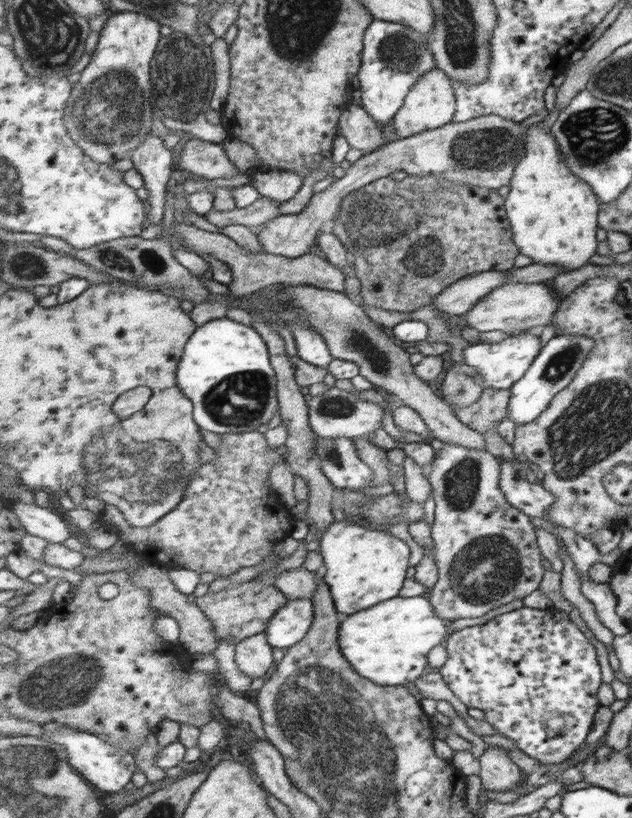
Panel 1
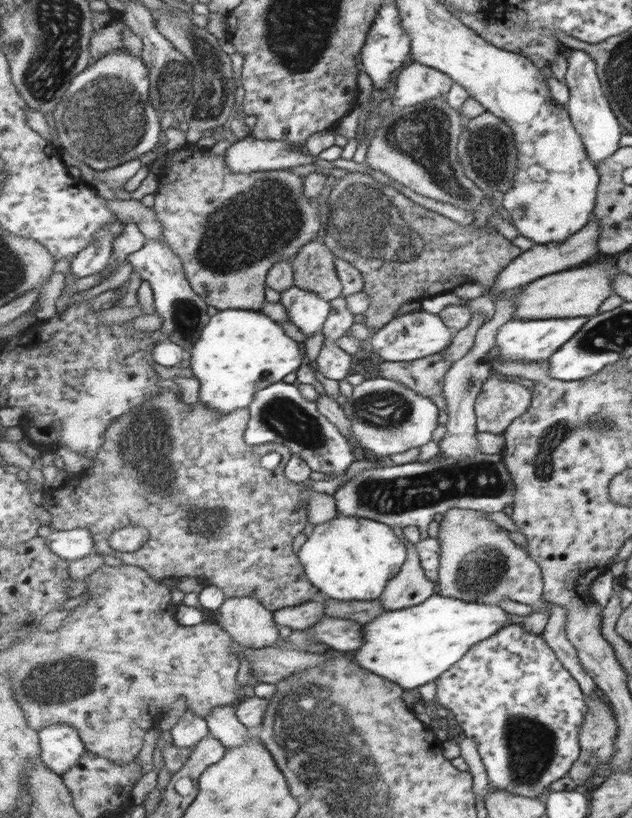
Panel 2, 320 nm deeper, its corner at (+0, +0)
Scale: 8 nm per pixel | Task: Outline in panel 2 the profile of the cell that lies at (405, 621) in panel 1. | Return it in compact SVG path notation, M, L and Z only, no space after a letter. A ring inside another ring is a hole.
M436 592L429 600L411 608L386 610L373 622L363 625L366 644L353 653L354 659L362 668L371 670L405 690L419 689L429 682L437 682L447 670L453 668L475 645L488 640L510 624L509 612L491 603L467 602Z

